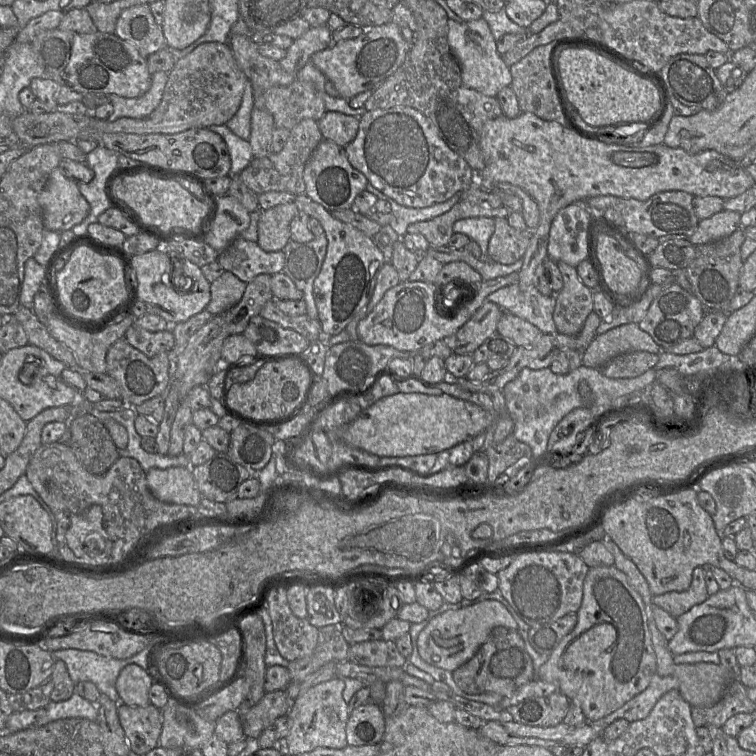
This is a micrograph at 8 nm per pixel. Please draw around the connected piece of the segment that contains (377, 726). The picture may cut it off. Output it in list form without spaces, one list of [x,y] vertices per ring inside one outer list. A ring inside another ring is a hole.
[[[369,702],[353,708],[346,725],[348,746],[380,744],[385,732],[385,715],[381,706]]]

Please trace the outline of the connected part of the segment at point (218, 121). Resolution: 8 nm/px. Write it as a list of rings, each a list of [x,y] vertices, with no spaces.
[[[204,42],[177,60],[168,72],[158,107],[145,118],[119,118],[115,121],[94,118],[94,128],[102,133],[176,134],[192,128],[225,125],[238,111],[245,85],[245,73],[234,59],[228,44]]]

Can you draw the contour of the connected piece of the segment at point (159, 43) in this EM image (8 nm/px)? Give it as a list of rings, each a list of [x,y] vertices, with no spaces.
[[[149,4],[124,9],[117,19],[114,34],[130,43],[146,59],[168,48],[161,25],[153,17]]]

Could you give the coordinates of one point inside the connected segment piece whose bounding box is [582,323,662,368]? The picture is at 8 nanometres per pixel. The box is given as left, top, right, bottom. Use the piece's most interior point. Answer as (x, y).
(623, 339)

